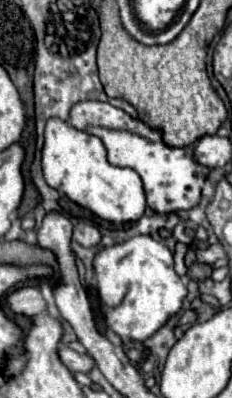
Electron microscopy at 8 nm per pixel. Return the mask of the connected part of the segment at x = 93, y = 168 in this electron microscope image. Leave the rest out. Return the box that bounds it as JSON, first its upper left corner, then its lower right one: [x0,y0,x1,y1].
[42,118,146,222]

